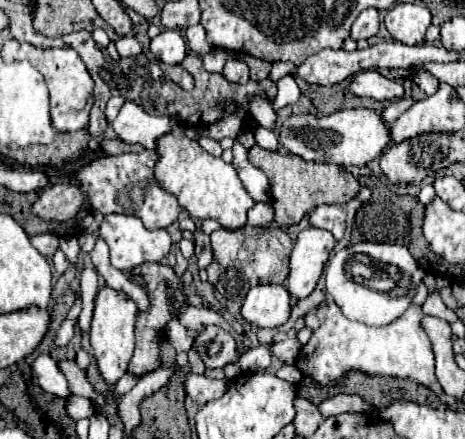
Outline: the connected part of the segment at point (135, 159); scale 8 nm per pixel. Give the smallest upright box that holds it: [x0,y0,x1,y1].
[74,150,182,230]

